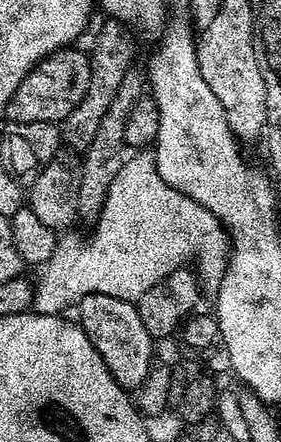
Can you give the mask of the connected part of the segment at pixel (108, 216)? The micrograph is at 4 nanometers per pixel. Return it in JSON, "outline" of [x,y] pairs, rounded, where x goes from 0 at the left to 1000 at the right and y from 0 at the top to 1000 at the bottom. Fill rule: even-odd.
{"outline":[[[488,344],[445,360],[438,380],[423,380],[423,398],[409,398],[388,419],[359,482],[342,486],[335,502],[345,505],[331,511],[320,538],[270,538],[260,525],[214,532],[181,588],[142,604],[146,631],[125,638],[114,708],[228,713],[242,692],[270,695],[295,670],[313,665],[423,670],[423,679],[473,683],[502,674],[523,652],[566,643],[566,633],[609,615],[669,604],[687,597],[673,593],[687,590],[701,590],[694,618],[719,649],[758,661],[783,647],[815,602],[822,541],[783,493],[665,441],[598,421],[580,398],[566,398],[555,355],[530,344]]]}

